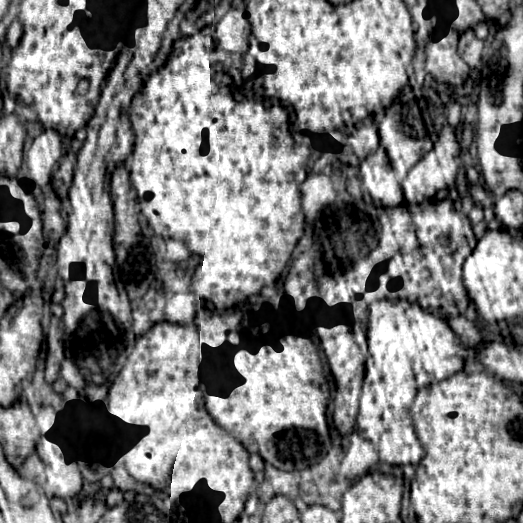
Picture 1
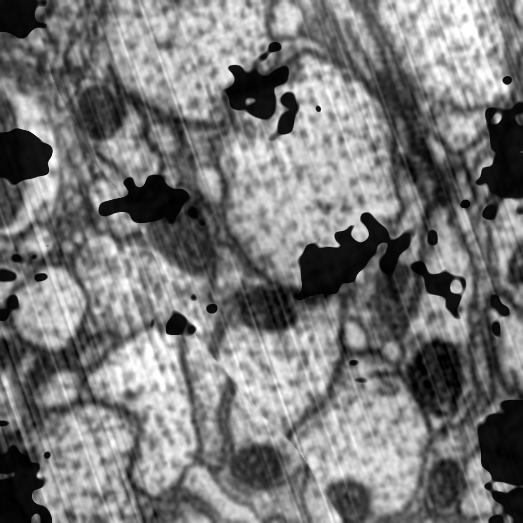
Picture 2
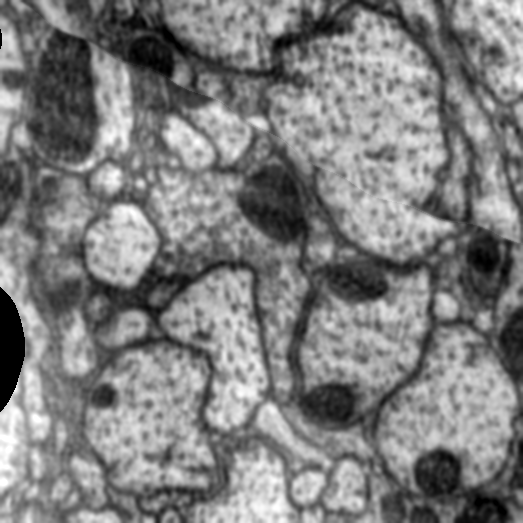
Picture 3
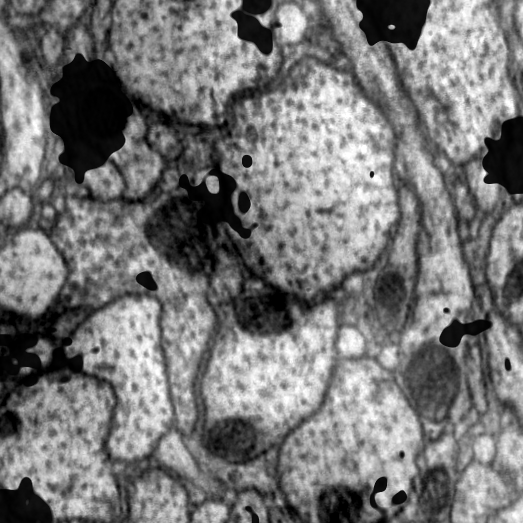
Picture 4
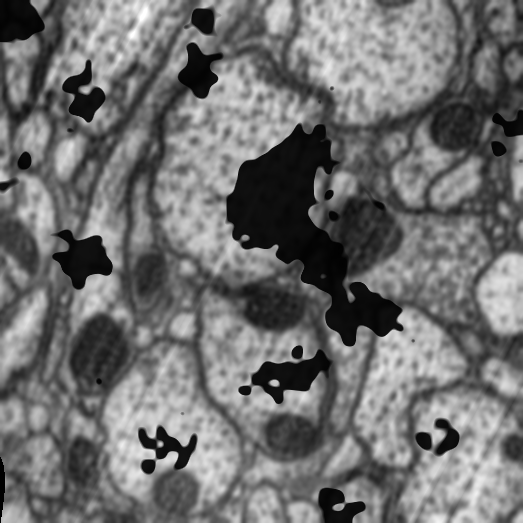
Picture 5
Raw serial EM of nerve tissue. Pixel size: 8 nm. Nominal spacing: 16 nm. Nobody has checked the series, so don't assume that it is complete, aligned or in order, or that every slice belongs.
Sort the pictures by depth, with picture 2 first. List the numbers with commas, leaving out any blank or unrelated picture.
2, 3, 4, 5, 1

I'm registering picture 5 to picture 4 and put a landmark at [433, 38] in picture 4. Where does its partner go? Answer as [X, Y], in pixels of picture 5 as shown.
[135, 15]

